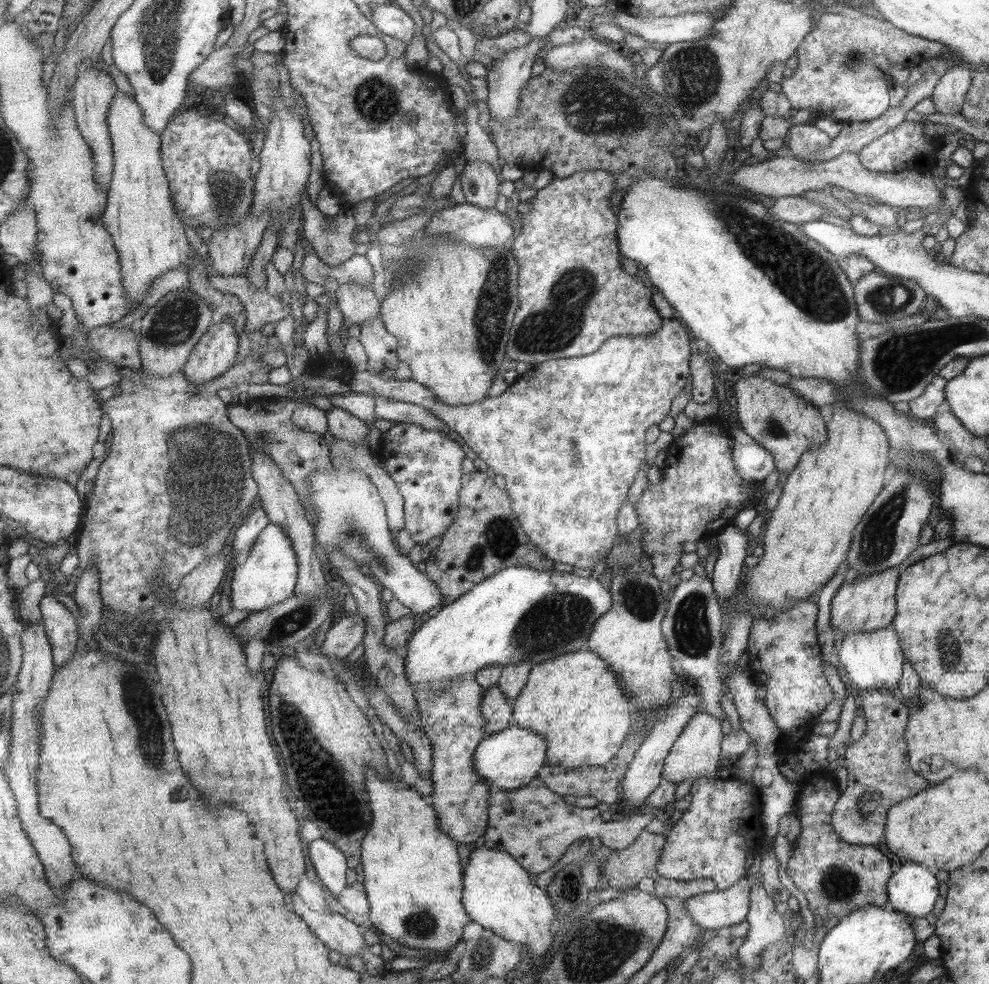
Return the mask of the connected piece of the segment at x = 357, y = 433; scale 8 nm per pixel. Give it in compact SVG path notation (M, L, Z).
M332 406L326 412L325 418L326 428L334 439L349 441L349 443L364 441L367 432L365 422L355 418L349 411Z

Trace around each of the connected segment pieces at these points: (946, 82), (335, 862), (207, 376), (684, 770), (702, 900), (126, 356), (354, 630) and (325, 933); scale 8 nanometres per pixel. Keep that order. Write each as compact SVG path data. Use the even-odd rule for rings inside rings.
M961 63L948 67L930 96L935 112L949 114L962 110L971 82L970 73L971 68Z
M321 837L308 844L308 853L323 886L326 886L335 898L339 897L339 893L348 886L345 880L347 865L343 853Z
M233 319L211 322L183 366L183 375L190 386L199 387L229 370L235 363L237 342Z
M696 713L688 721L680 736L677 736L676 742L672 744L672 749L664 760L661 778L677 785L685 778L701 779L713 777L721 762L721 736L719 719L711 717L708 713Z
M744 876L739 882L722 891L697 894L686 899L685 911L701 930L720 930L747 919L751 901L751 878Z
M105 325L91 329L87 339L90 348L94 348L95 357L109 359L121 368L127 366L133 371L140 370L137 329Z
M345 615L325 633L324 641L319 646L319 652L326 656L333 664L339 659L345 658L357 644L363 639L365 632L365 619L355 615Z
M289 894L289 902L293 912L301 916L301 920L312 928L315 936L325 944L327 948L335 950L349 958L353 954L361 956L363 953L364 933L361 928L351 920L348 915L340 915L332 911L313 911L297 894Z

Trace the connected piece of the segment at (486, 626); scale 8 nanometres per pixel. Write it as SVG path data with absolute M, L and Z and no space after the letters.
M523 565L503 568L481 580L456 601L442 606L436 615L420 624L407 640L407 648L401 655L405 677L413 688L440 692L453 677L475 674L485 665L504 667L519 662L536 665L569 652L585 651L593 623L611 606L612 594L603 579L577 578L573 574L557 574L553 569L539 571Z

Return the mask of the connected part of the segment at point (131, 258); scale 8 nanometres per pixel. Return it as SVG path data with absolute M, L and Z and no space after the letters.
M117 91L113 99L109 109L109 128L113 138L115 170L102 222L116 242L131 312L138 305L142 306L143 297L157 276L175 268L188 271L190 246L184 236L182 222L171 206L168 177L161 164L161 135L145 125L141 107L125 91Z

